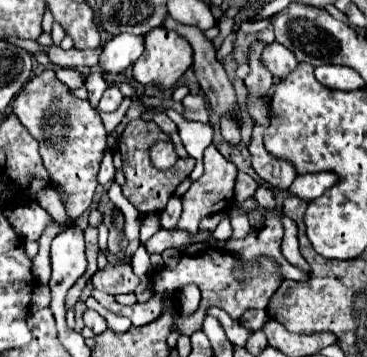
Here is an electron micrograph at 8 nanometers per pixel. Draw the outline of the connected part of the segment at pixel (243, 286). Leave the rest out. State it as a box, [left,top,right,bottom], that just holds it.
[92,249,282,335]

